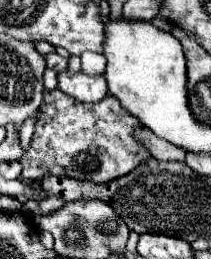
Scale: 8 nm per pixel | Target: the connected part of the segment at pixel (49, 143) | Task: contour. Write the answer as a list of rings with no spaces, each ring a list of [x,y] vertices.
[[[57,88],[53,92],[45,90],[45,100],[39,112],[41,116],[35,126],[29,150],[19,160],[23,166],[21,178],[25,182],[33,182],[49,174],[103,184],[125,176],[135,166],[139,166],[139,162],[151,156],[147,148],[143,148],[143,144],[133,138],[139,122],[119,106],[115,96],[107,96],[97,104],[79,104],[67,94],[57,92]]]

